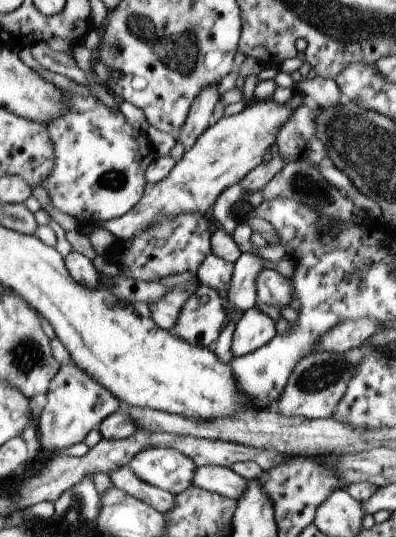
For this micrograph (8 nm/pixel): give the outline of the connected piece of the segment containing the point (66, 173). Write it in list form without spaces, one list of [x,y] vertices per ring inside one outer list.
[[[70,92],[64,93],[65,109],[54,120],[45,123],[54,144],[55,164],[50,175],[44,178],[42,186],[54,207],[72,215],[82,225],[123,216],[146,192],[148,183],[145,171],[158,155],[146,133],[128,123],[120,110],[112,111],[92,94],[90,97],[81,97]]]

